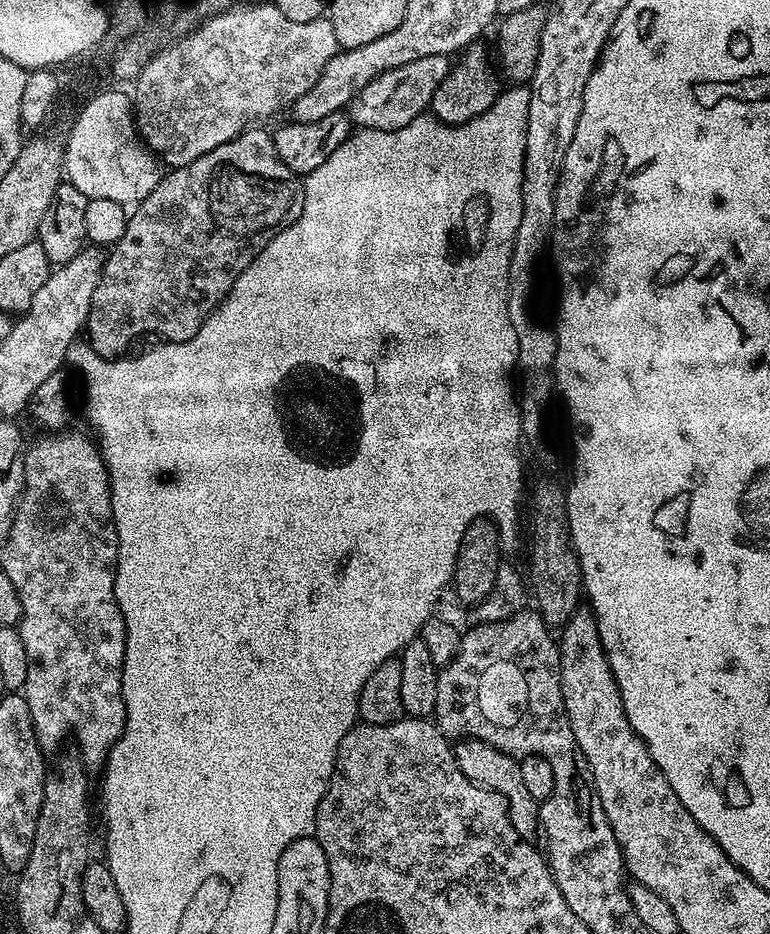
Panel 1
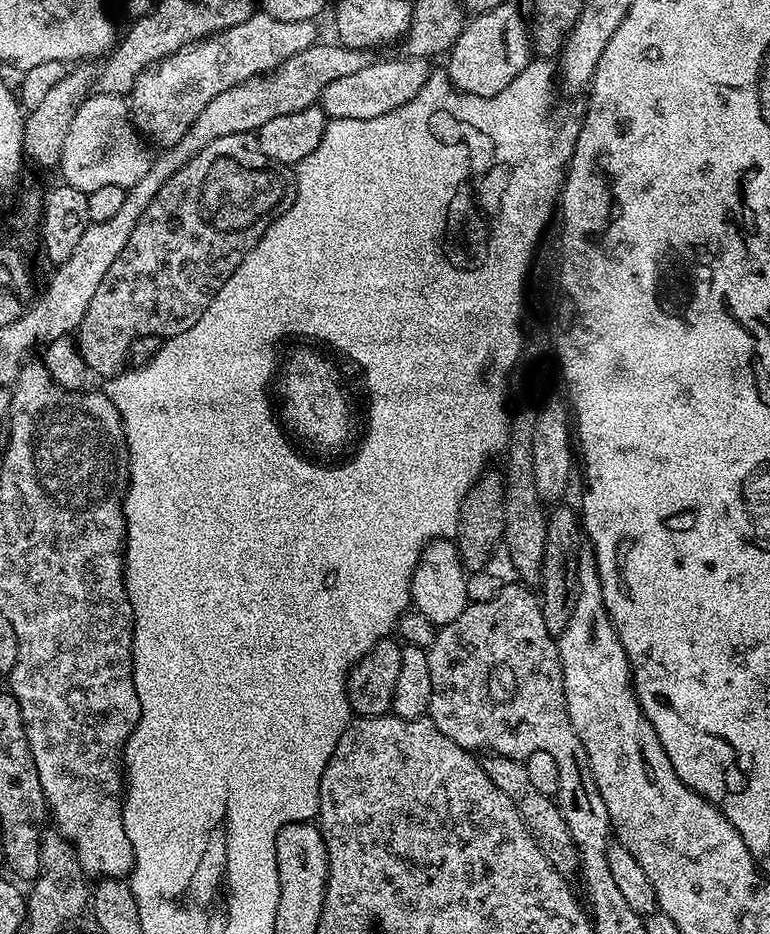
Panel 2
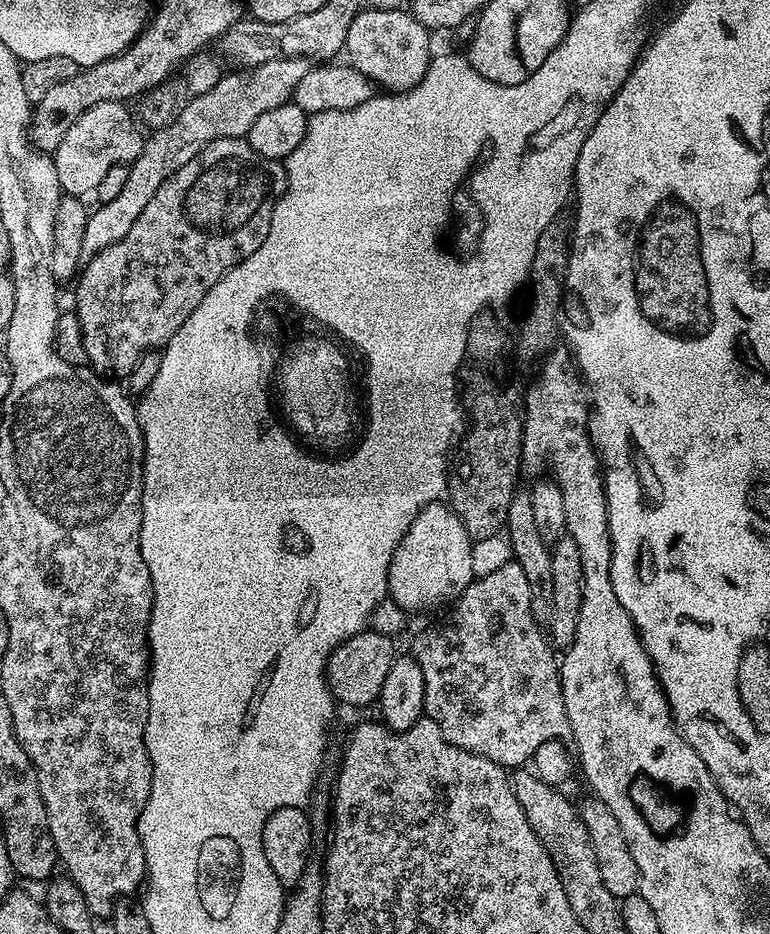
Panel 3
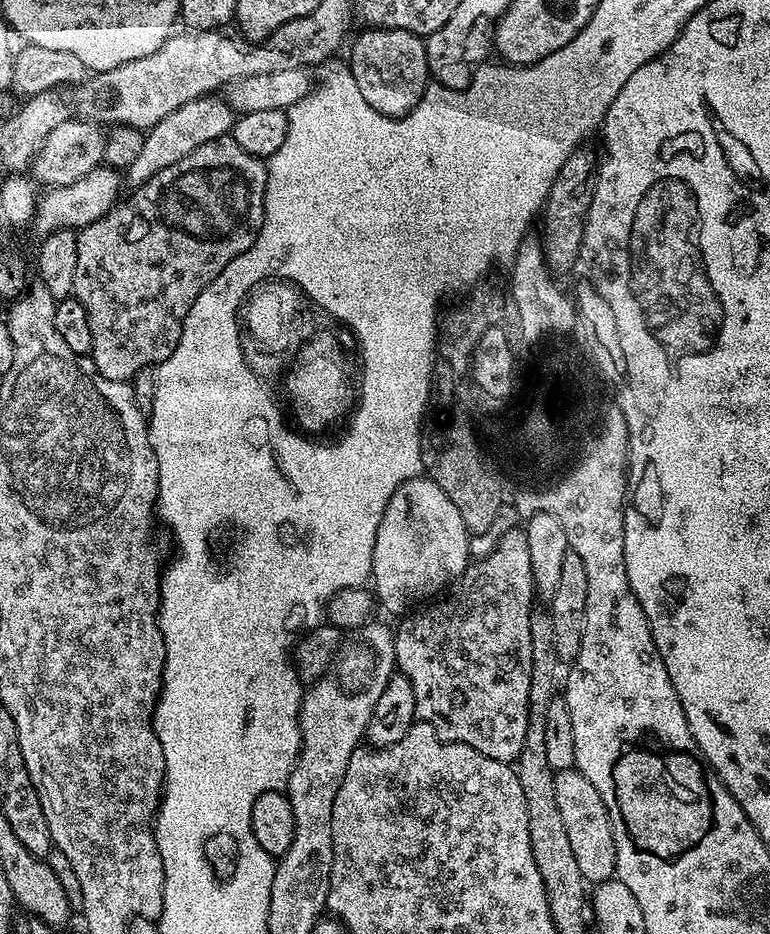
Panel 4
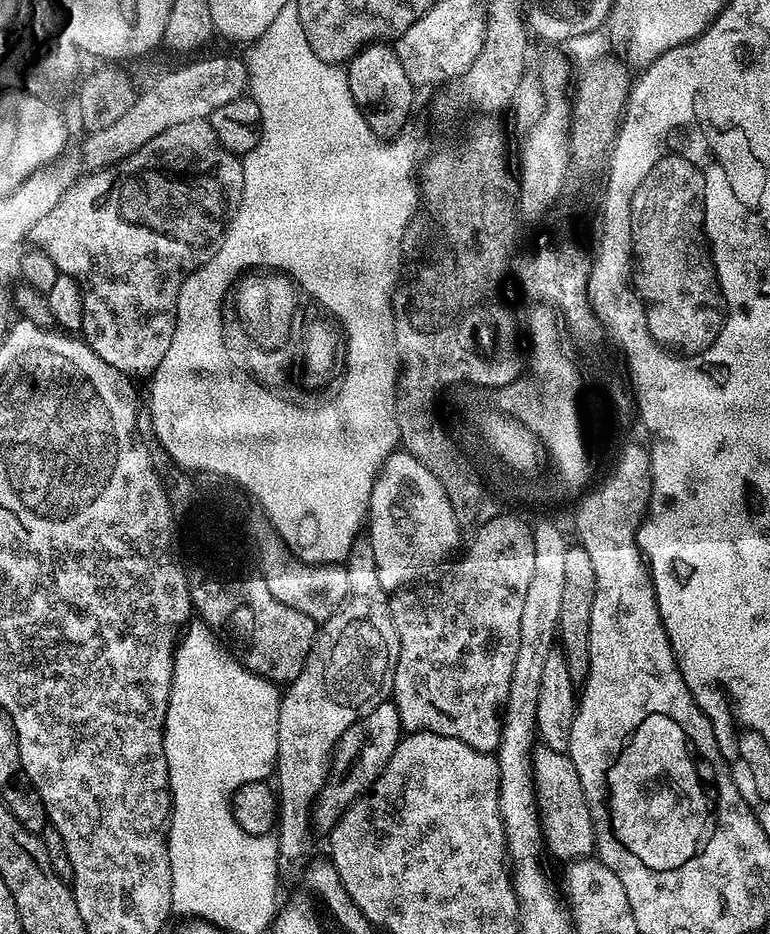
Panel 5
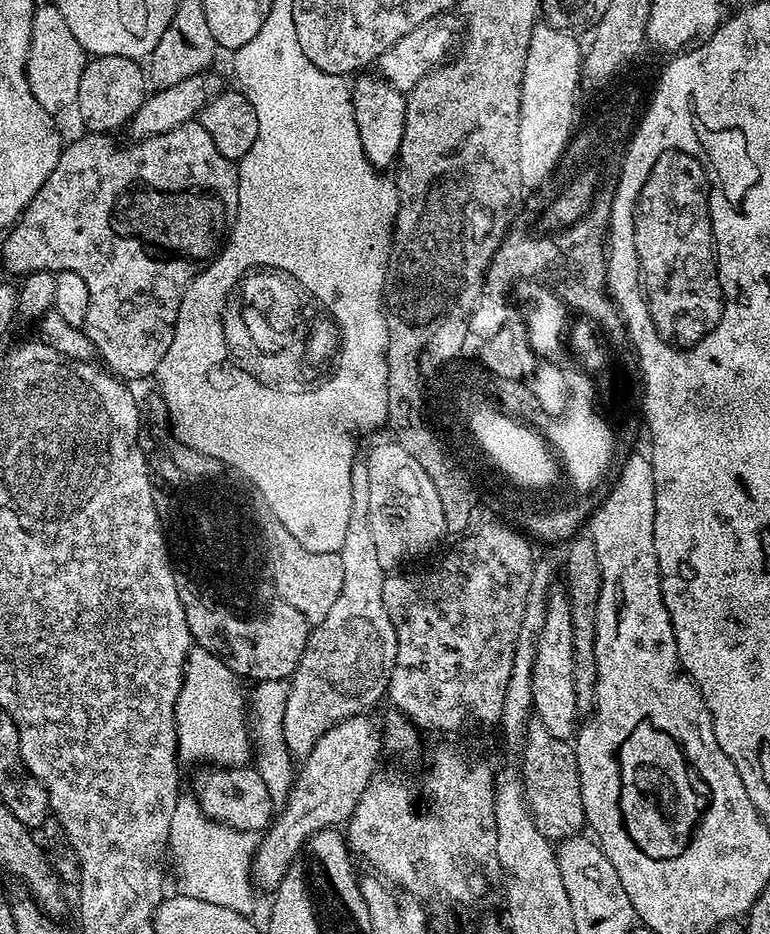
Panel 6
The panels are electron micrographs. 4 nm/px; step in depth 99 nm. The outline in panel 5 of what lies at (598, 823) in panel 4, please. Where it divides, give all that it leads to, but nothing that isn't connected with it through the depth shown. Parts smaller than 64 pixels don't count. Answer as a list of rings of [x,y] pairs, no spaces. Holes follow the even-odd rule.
[[[541,739],[539,743],[532,750],[529,779],[539,804],[538,813],[546,829],[547,851],[549,848],[563,862],[591,857],[596,846],[596,826],[578,780],[578,770],[574,770],[571,751],[559,744],[551,744],[546,739]]]

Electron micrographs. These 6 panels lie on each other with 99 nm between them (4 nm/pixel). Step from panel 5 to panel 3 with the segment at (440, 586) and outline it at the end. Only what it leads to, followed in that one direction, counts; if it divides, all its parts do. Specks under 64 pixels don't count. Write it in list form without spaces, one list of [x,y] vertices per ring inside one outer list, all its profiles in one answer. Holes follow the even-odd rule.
[[[511,562],[486,574],[473,579],[472,585],[460,595],[455,601],[452,613],[445,618],[441,624],[432,624],[424,628],[416,636],[410,648],[411,655],[415,656],[418,666],[422,666],[422,678],[426,678],[426,690],[424,691],[424,716],[427,719],[438,722],[438,730],[454,746],[458,746],[467,752],[478,754],[490,762],[500,765],[505,770],[516,770],[521,767],[520,760],[531,761],[534,750],[542,746],[542,742],[551,740],[571,741],[572,731],[570,730],[570,718],[566,718],[566,706],[562,698],[562,686],[560,685],[560,665],[557,653],[554,651],[545,629],[537,624],[534,615],[530,612],[530,585],[526,582],[525,571],[522,566]]]

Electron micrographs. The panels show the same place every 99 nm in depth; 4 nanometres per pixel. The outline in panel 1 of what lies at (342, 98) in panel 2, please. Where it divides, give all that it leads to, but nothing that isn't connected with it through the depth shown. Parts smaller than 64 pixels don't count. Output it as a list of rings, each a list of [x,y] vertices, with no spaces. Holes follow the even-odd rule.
[[[431,56],[418,58],[414,62],[406,62],[406,66],[398,66],[394,70],[386,70],[378,74],[372,82],[362,86],[362,90],[348,103],[346,115],[353,125],[374,130],[398,130],[414,118],[425,115],[431,105],[434,90],[446,78],[450,67],[449,57]]]

